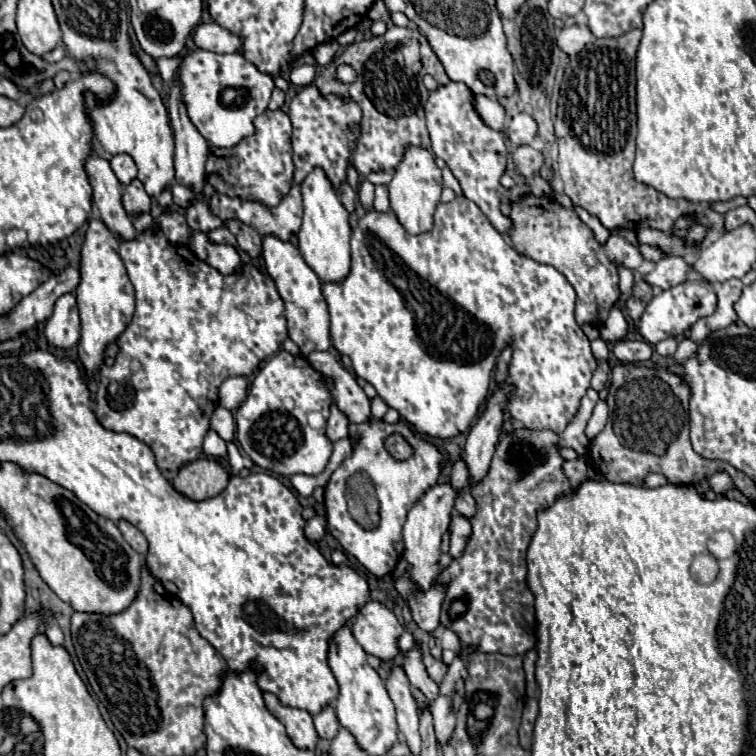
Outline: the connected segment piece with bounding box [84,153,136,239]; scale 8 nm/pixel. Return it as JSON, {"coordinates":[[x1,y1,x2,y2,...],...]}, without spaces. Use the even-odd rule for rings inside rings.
{"coordinates":[[92,153,88,163,84,163,84,171,92,183,92,203,98,207,106,227,112,229,120,239,134,239,136,229,132,227,132,219,122,207,122,185,110,169,110,163]]}

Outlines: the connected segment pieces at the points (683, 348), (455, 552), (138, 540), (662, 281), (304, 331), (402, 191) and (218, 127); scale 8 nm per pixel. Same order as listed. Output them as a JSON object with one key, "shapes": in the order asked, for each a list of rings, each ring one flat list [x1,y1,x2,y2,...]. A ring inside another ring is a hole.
{"shapes":[[[684,337,684,341,680,341,678,344,676,355,674,355,672,359,678,361,678,363,684,363,684,359,688,359,688,357,692,357,692,355,696,355,696,345,694,345,690,339]],[[452,515,452,523,450,523,450,555,456,559,462,555,464,547,466,547,466,541,472,533,472,527,470,527,470,521,464,519,462,515]],[[118,521,118,529,120,529,120,533,122,533,122,537,128,541,128,545,136,551,136,553,140,553,140,555,146,555,148,553,148,541,144,539,144,535,134,527,134,525,130,525,128,521]],[[662,257,656,263,654,271,646,275,646,281,654,287,668,289,668,287,684,283,688,271,690,271,690,265,682,257]],[[274,235,262,237,262,257,266,263,268,275,274,279,280,297,286,303,286,317,288,317,288,335,290,339,302,349,304,355,312,351,328,351,332,347,330,341,330,315,328,305,324,303,320,291,318,275,306,265,296,245,290,241,282,241]],[[408,147,402,155,402,161,394,169,392,181,388,183,390,191,390,209,396,213,398,221,404,225,404,229,412,235,426,233,432,229,434,223,434,209,440,203,440,191,442,191,442,171,434,163,434,155,426,147]],[[194,49,182,57,182,63,176,69,176,77,180,79,182,99,188,111,190,121,196,125,200,135,208,139,214,147,234,147,242,137,254,133,254,117,264,113,270,101,270,93,274,89,274,81,270,75,260,73,252,63,248,63,240,53,218,55,204,49],[224,89,236,89,242,97,242,103,228,105,222,101]]]}

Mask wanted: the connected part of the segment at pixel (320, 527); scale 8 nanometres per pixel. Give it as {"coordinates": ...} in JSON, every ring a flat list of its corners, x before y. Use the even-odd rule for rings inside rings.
{"coordinates":[[312,517,306,521,306,527,304,527,304,535,310,539,310,541,320,541,326,533,326,519,324,517]]}

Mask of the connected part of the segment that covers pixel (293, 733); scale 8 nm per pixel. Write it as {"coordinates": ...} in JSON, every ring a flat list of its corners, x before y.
{"coordinates":[[264,693,264,703,268,707,268,711,284,725,288,727,288,737,292,739,292,743,300,749,314,749,318,735,312,723,312,715,302,711,302,709,294,709,294,707,286,707,282,705,276,695,272,693]]}

